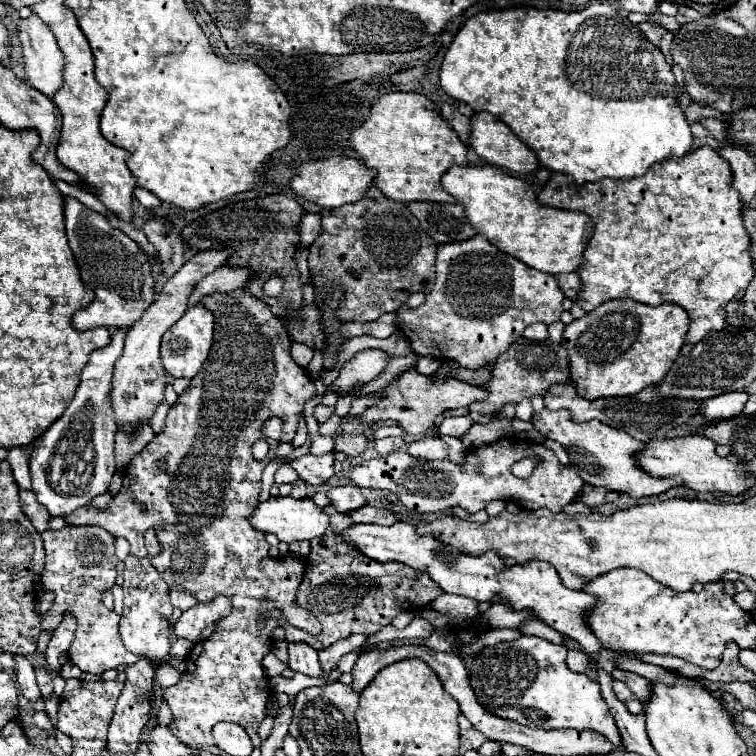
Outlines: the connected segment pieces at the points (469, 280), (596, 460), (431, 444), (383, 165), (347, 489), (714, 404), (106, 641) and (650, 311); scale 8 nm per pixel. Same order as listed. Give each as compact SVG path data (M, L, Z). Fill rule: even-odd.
M473 236L463 242L449 242L437 248L437 282L427 294L423 306L409 308L403 304L395 314L399 330L407 336L411 348L419 356L431 356L439 360L455 360L465 368L483 368L491 364L501 352L505 352L533 322L551 324L557 322L563 312L563 292L557 286L557 278L529 268L521 260L499 252L483 236Z
M543 408L541 412L535 412L531 418L531 424L539 434L545 438L551 438L559 442L565 452L569 454L569 460L573 468L577 468L577 474L593 486L605 486L609 490L617 492L627 492L633 498L641 496L653 496L661 494L673 486L681 486L681 478L653 478L645 474L633 460L635 452L643 448L643 442L635 440L627 432L621 432L617 428L611 428L599 420L589 420L589 422L573 422L569 410L549 410Z
M439 436L423 438L417 442L411 442L407 446L407 452L421 460L445 460L447 458L447 444Z
M389 92L381 96L367 116L367 120L357 126L349 136L351 148L363 158L369 170L375 170L373 186L377 186L387 198L399 202L455 202L451 194L441 188L441 176L455 164L467 164L467 146L461 142L457 132L441 118L439 106L429 98L413 92Z
M351 484L331 488L331 490L327 490L327 496L331 500L331 506L339 512L349 512L353 508L361 508L363 504L367 504L361 490L357 486L351 486Z
M733 392L725 396L715 396L705 402L705 422L707 420L719 420L719 418L731 418L737 416L747 402L747 392Z
M65 526L63 530L45 530L45 566L41 580L45 590L55 592L53 608L43 614L43 630L55 630L65 612L73 612L77 618L77 632L69 648L69 660L79 666L81 672L103 674L109 668L121 664L133 664L141 660L133 656L119 636L119 614L103 606L101 594L115 584L115 538L99 526Z
M607 300L597 310L587 312L583 318L573 320L565 326L561 344L569 354L569 374L577 388L577 394L587 400L599 400L609 396L633 396L651 384L659 384L673 360L679 356L685 344L685 332L689 328L689 318L685 310L677 304L647 306L635 300Z

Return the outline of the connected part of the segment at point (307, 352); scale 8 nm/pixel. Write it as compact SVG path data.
M293 342L293 360L299 364L299 366L307 366L313 358L313 348L309 348L307 344L303 342Z

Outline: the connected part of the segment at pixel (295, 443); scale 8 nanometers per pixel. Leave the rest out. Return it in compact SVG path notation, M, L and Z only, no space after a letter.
M301 413L299 416L299 424L298 424L297 433L291 442L292 446L294 448L298 448L302 446L306 441L307 434L308 434L308 429L306 426L305 417L303 413Z

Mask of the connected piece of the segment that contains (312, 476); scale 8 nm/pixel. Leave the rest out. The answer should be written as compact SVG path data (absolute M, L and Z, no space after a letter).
M305 454L293 460L291 468L297 470L303 482L319 486L319 484L325 484L333 476L333 454L323 454L323 456Z

